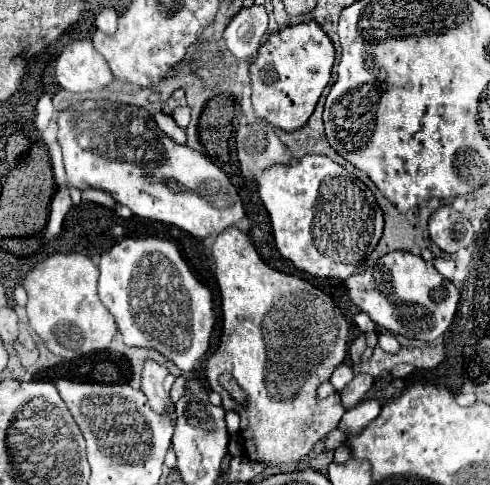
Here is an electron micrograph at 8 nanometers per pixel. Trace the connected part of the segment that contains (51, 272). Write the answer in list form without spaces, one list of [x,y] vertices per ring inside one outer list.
[[[78,252],[52,254],[44,258],[24,280],[24,290],[28,294],[28,322],[46,348],[64,360],[72,360],[94,350],[106,350],[116,334],[114,316],[98,298],[96,280],[98,266]]]

